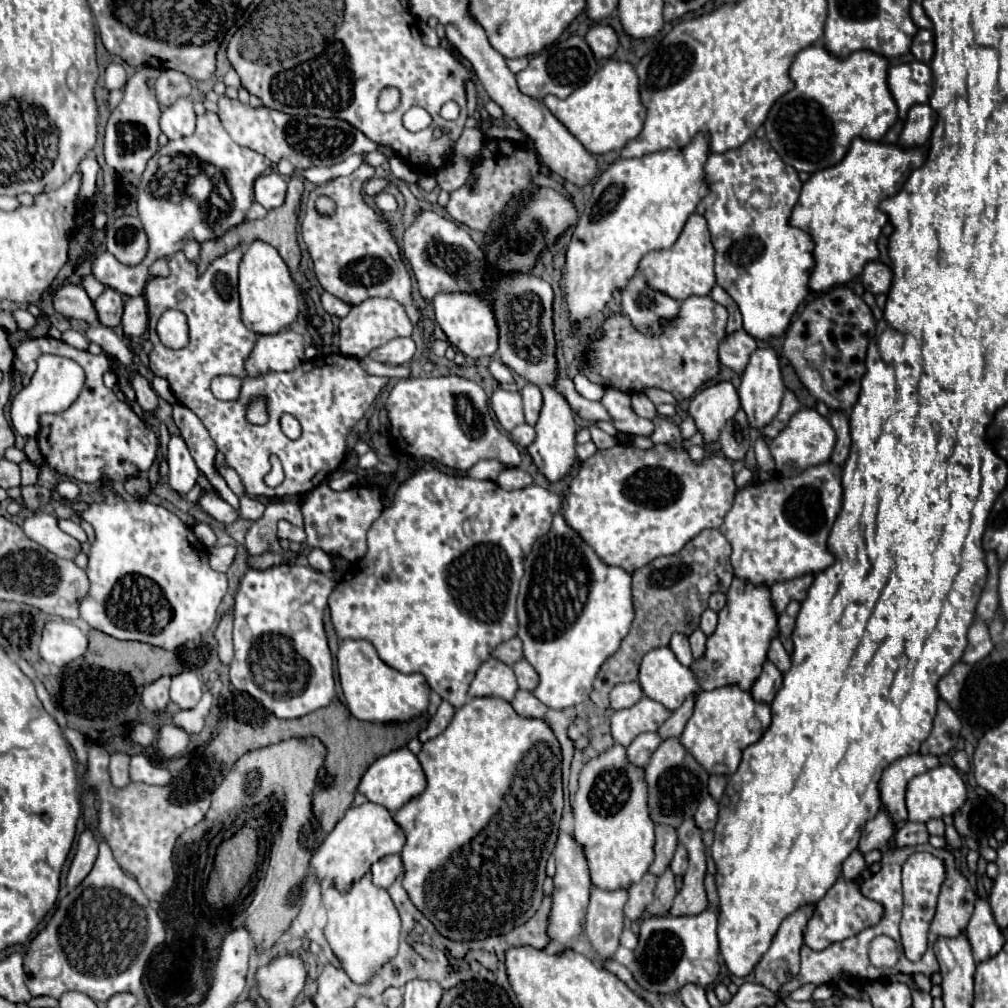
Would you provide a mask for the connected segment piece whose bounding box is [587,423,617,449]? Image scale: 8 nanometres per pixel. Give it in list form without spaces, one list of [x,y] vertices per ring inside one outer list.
[[[591,423],[587,429],[589,429],[591,439],[593,439],[593,443],[597,445],[597,449],[609,449],[609,447],[617,445],[617,439],[615,439],[615,437],[611,437],[611,435],[607,435],[605,431],[601,431],[597,425],[593,425],[593,423]]]

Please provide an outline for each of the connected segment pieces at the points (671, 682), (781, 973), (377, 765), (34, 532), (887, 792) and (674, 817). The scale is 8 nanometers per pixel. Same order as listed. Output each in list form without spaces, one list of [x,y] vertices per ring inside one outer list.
[[[669,647],[653,649],[643,657],[641,667],[639,667],[639,683],[641,683],[643,693],[647,697],[663,703],[669,711],[675,711],[689,695],[699,691],[699,683],[695,679],[695,673],[689,667],[681,665]]]
[[[815,903],[803,905],[789,915],[781,923],[769,951],[755,967],[755,981],[773,993],[799,973],[799,951],[803,947],[803,931],[807,919],[811,919],[811,911],[815,911]]]
[[[407,747],[395,749],[389,755],[379,757],[363,775],[361,783],[359,783],[359,793],[363,793],[369,801],[379,803],[383,807],[387,807],[391,813],[395,813],[399,807],[403,807],[409,799],[417,797],[423,789],[425,789],[425,775],[421,769],[421,763],[417,759],[417,755],[413,755]]]
[[[37,511],[37,513],[29,515],[23,523],[23,531],[31,541],[39,543],[47,551],[51,551],[63,559],[75,559],[75,555],[81,551],[79,541],[73,539],[71,535],[63,533],[57,527],[57,519],[49,513]]]
[[[911,753],[907,757],[901,757],[893,761],[881,777],[879,791],[883,807],[891,813],[895,823],[901,823],[907,819],[907,807],[905,807],[905,791],[907,783],[933,767],[939,765],[939,759],[935,755],[923,755],[923,753]]]
[[[679,737],[665,739],[657,747],[657,751],[653,753],[651,761],[645,767],[645,779],[649,785],[651,817],[659,825],[679,827],[683,819],[695,815],[699,803],[709,795],[709,791],[707,791],[707,781],[709,781],[707,769],[683,747]]]

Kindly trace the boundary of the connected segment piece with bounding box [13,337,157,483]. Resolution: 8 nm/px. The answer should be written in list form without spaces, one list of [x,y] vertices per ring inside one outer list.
[[[51,337],[25,339],[15,349],[15,369],[21,373],[23,383],[29,383],[37,369],[37,359],[43,353],[61,355],[75,359],[87,375],[85,385],[77,397],[77,401],[61,411],[51,415],[41,415],[41,429],[37,433],[39,451],[45,461],[59,473],[79,479],[83,483],[99,483],[99,481],[125,481],[135,473],[147,471],[155,461],[157,437],[155,433],[135,415],[129,403],[121,403],[111,389],[103,385],[103,373],[109,369],[109,361],[105,353],[91,355],[89,351],[79,351],[69,347],[67,343]]]

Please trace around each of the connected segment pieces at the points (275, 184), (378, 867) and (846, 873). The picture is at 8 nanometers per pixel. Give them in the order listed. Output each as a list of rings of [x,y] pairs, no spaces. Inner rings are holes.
[[[271,171],[269,175],[261,175],[255,181],[255,201],[261,203],[265,209],[275,209],[283,203],[285,189],[285,179],[277,171]]]
[[[387,855],[371,867],[371,873],[373,873],[373,883],[387,889],[403,873],[403,861],[399,859],[399,855]]]
[[[855,849],[855,851],[843,861],[843,865],[841,865],[841,875],[843,875],[843,879],[857,879],[865,869],[867,869],[865,857],[863,857],[863,853],[861,853],[859,849]]]

